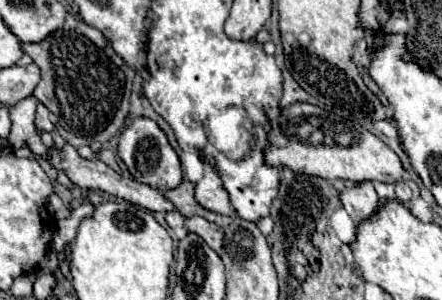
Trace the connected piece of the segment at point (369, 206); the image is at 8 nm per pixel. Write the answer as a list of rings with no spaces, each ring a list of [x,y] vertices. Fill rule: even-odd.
[[[361,181],[351,189],[339,191],[339,199],[355,221],[363,221],[379,209],[379,195],[375,193],[371,181]]]

